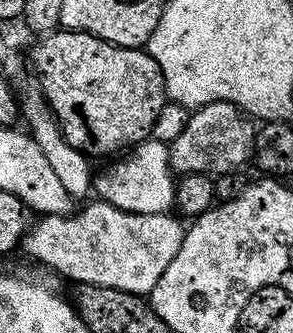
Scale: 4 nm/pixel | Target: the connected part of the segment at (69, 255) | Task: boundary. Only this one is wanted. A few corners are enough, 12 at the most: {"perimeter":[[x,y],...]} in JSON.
{"perimeter":[[94,202],[22,241],[75,284],[146,297],[177,258],[174,215]]}

